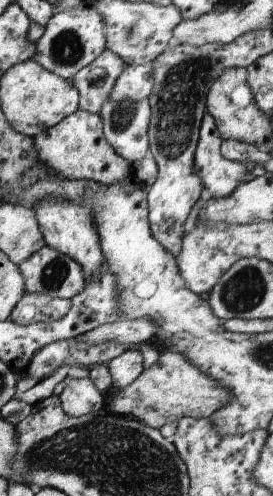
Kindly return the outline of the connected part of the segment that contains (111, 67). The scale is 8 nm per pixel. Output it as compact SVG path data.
M109 48L85 66L72 79L72 86L78 91L78 109L101 116L105 100L109 100L115 82L128 65Z

